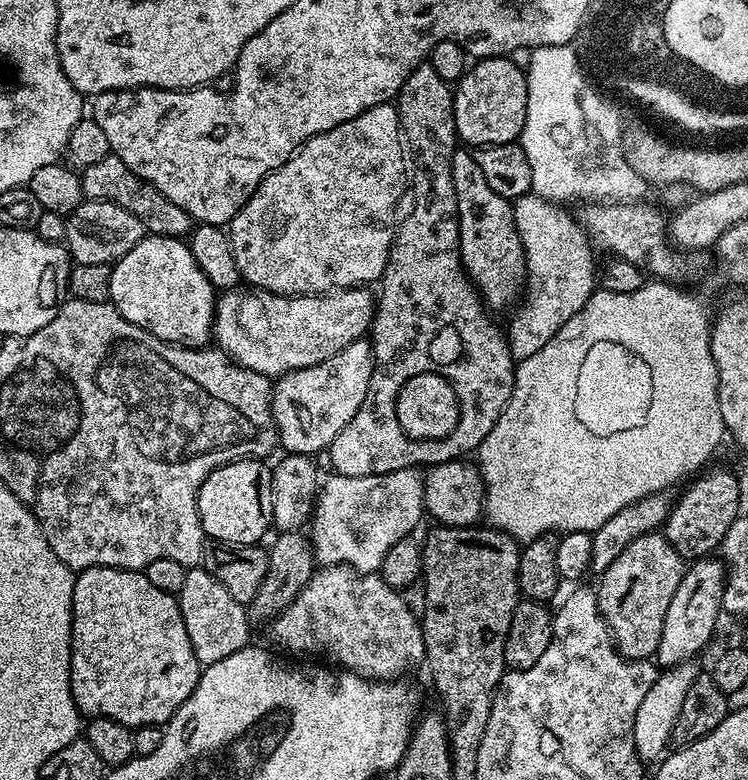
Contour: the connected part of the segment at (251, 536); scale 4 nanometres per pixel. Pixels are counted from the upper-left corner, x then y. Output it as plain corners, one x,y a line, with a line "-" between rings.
260,458
232,460
218,466
198,490
198,518
209,541
260,544
272,524
272,473

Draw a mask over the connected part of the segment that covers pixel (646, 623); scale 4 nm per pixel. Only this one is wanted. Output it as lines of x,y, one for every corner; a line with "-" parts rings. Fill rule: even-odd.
657,530
634,538
606,571
599,573
600,585
594,588
598,610
604,616
613,644
627,660
655,657
658,642
662,642
666,609
674,598
674,590
678,590
678,582
682,582
685,567
684,557
670,546
663,531

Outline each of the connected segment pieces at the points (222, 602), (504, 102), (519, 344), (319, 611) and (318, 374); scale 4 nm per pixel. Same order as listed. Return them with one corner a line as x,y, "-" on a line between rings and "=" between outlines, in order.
197,566
188,569
182,590
178,593
178,599
182,610
182,622
186,622
186,634
190,634
190,646
194,646
194,654
201,666
222,662
226,658
230,658
230,654
249,647
248,628
250,629
250,621
247,607
238,603
226,591
226,586
222,586
222,582
218,582
218,578
210,575
204,567
=
485,56
477,59
464,73
464,77
456,81
452,98
452,113
456,123
456,135
465,145
477,149
519,141
520,131
526,122
528,77
525,69
521,65
519,68
514,61
515,59
507,56
=
531,192
514,200
512,209
514,226
518,226
518,238
522,242
526,262
526,291
522,296
524,309
513,318
512,325
506,328
506,335
510,354
513,360
519,362
542,350
542,346
546,346
546,342
550,342
550,338
554,338
554,334
558,334
558,330
562,330
562,326
566,326
566,322
570,322
570,318
574,318
574,314
578,314
582,306
586,306
586,302
598,288
598,267
592,261
594,248
588,239
588,233
577,217
568,213
567,207
553,204
=
329,564
321,567
319,570
313,571
312,576
308,579
308,585
298,594
298,598
294,598
294,602
290,602
290,606
286,606
286,610
282,610
282,614
278,614
276,619
271,621
272,640
277,644
277,649
285,648
288,652
301,652
304,658
323,658
325,661
333,660
334,663
340,664
341,669
352,672
355,676
363,676
371,681
373,680
394,680
408,668
408,664
416,664
425,659
424,654
424,635
420,629
420,622
417,613
412,613
412,608
403,600
401,593
395,588
391,588
379,574
365,574
356,572
353,568
345,568
343,564
=
361,338
338,350
334,358
318,362
318,366
306,366
279,377
272,386
272,417
279,447
297,456
312,456
328,449
350,418
358,414
366,390
370,390
373,363
372,345

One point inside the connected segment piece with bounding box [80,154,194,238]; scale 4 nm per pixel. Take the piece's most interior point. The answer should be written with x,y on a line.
111,179

